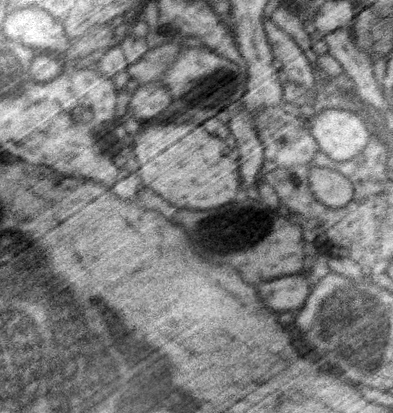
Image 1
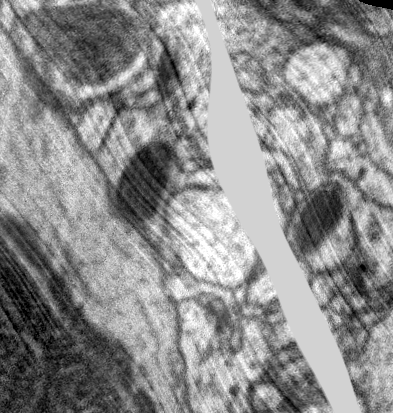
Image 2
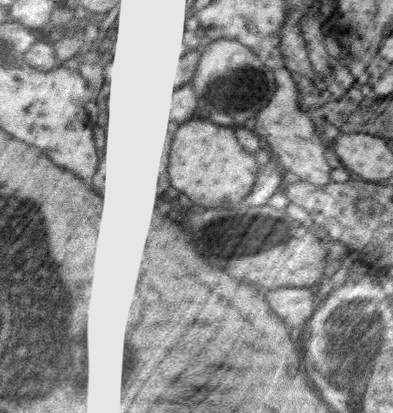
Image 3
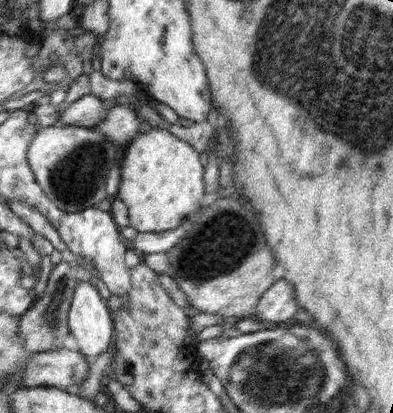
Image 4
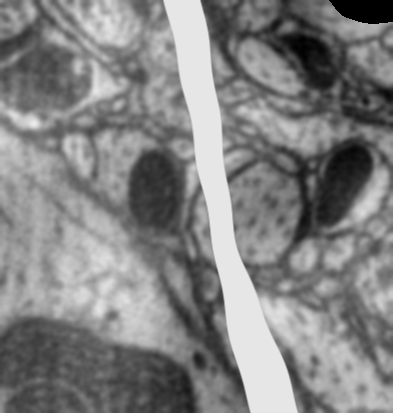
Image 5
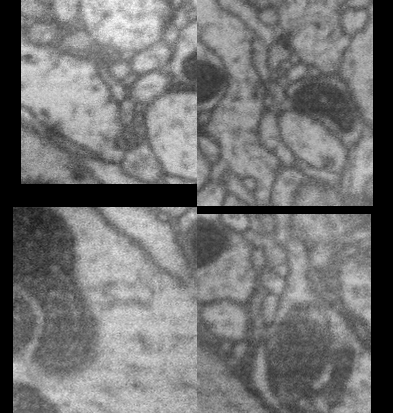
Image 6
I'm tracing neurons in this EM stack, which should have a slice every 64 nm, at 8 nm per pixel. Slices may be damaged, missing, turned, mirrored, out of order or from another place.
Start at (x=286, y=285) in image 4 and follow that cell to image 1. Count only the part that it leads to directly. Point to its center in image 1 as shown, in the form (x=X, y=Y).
(x=284, y=295)

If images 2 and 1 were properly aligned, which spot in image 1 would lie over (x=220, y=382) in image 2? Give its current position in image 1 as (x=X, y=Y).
(x=39, y=120)

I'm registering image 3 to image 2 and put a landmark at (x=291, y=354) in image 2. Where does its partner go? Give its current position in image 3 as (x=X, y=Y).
(x=84, y=52)

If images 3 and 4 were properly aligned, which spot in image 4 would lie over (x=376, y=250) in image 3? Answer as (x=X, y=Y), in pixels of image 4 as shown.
(x=187, y=357)

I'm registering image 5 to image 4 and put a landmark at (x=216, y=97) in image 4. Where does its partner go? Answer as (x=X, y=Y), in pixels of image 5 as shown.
(x=209, y=334)

